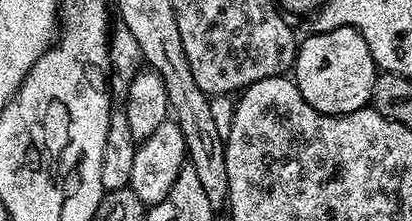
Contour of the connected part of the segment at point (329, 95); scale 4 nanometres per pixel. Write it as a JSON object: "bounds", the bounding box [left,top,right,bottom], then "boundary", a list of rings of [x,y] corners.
{"bounds":[292,27,375,113],"boundary":[[[352,27],[303,36],[292,70],[292,79],[298,84],[300,95],[321,113],[351,113],[367,108],[375,76],[372,51],[368,51],[364,35]]]}

